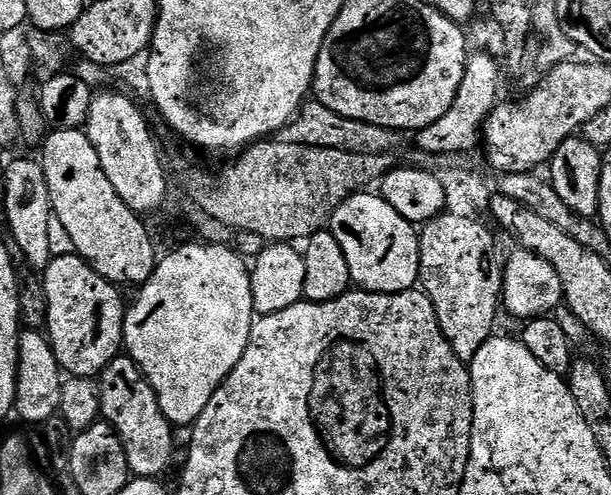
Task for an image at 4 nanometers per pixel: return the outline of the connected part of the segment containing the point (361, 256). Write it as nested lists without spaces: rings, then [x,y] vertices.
[[[362,190],[349,197],[330,216],[329,230],[341,250],[345,250],[345,262],[349,262],[352,285],[364,292],[409,292],[419,284],[419,237],[416,225],[409,223],[382,195],[370,196],[370,191]]]

